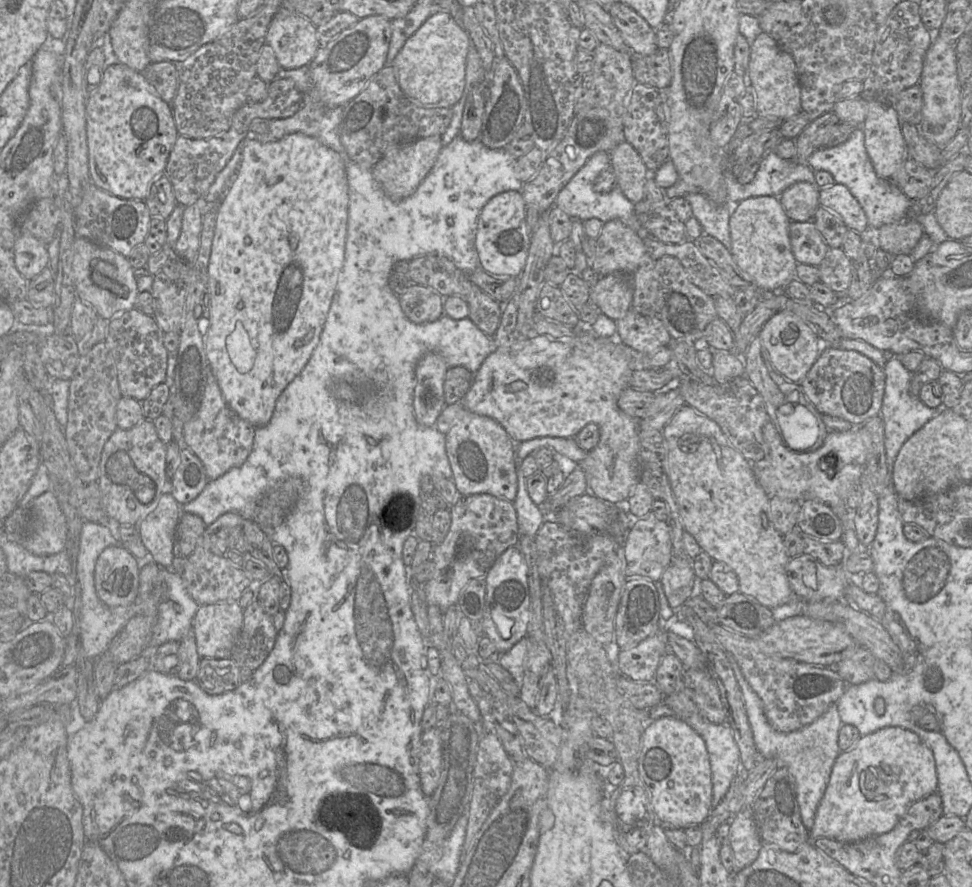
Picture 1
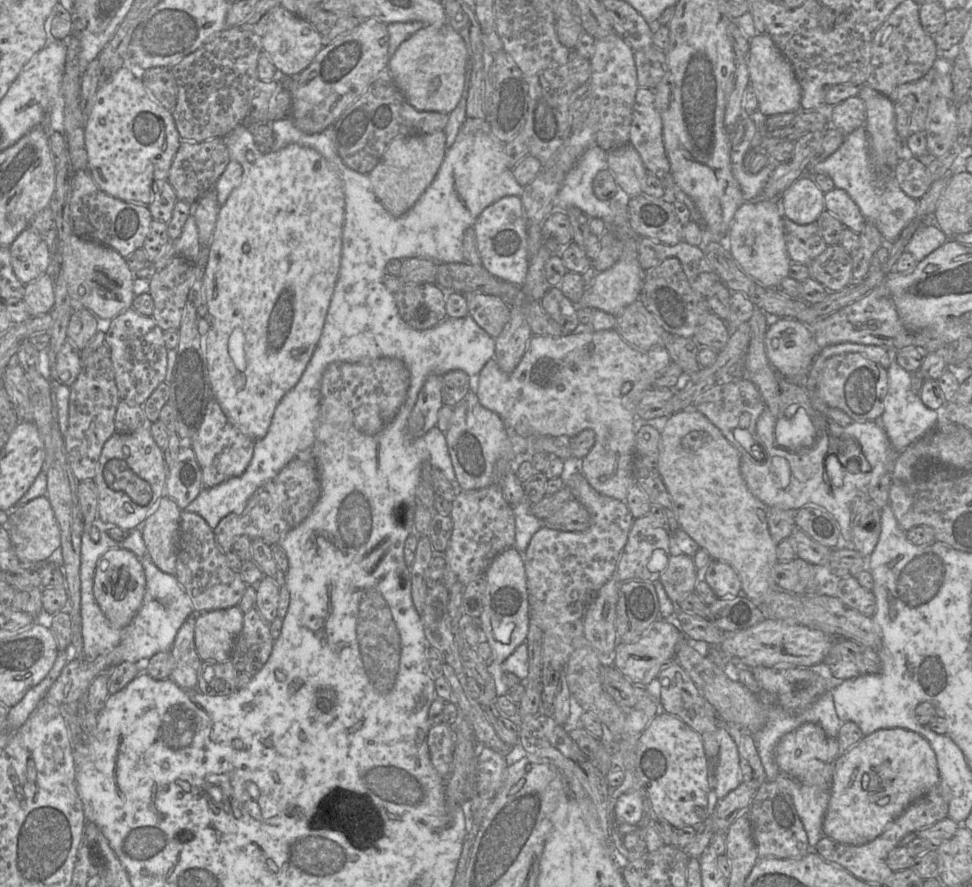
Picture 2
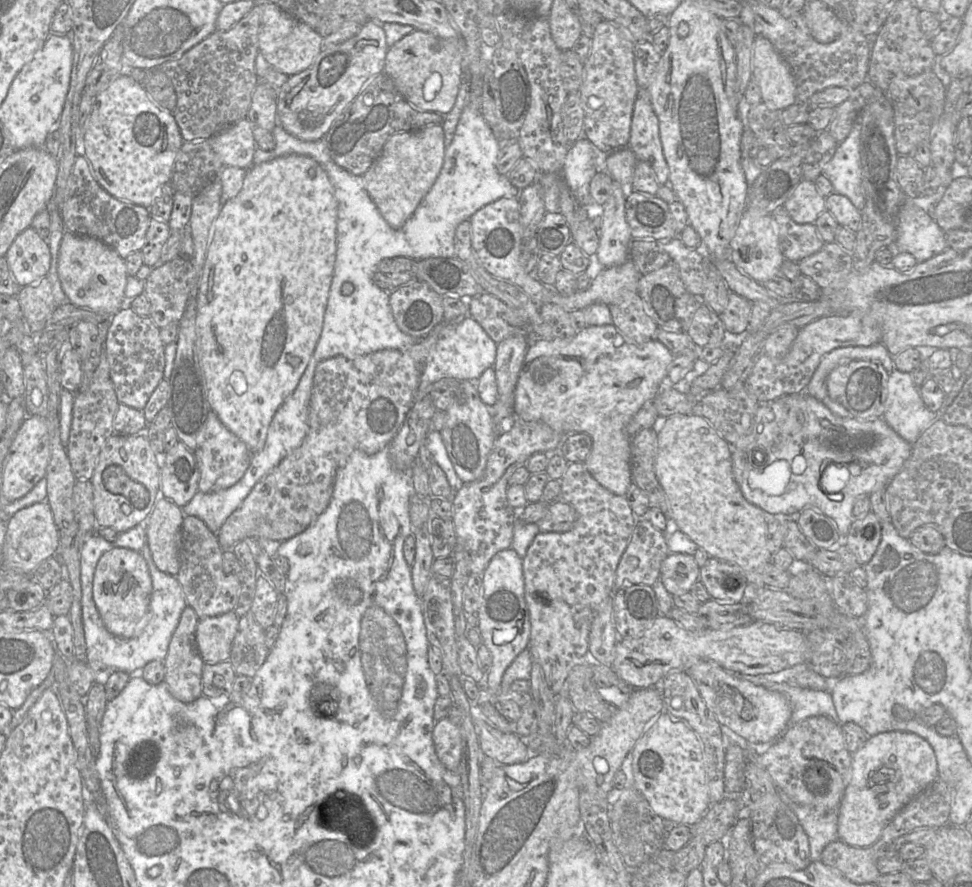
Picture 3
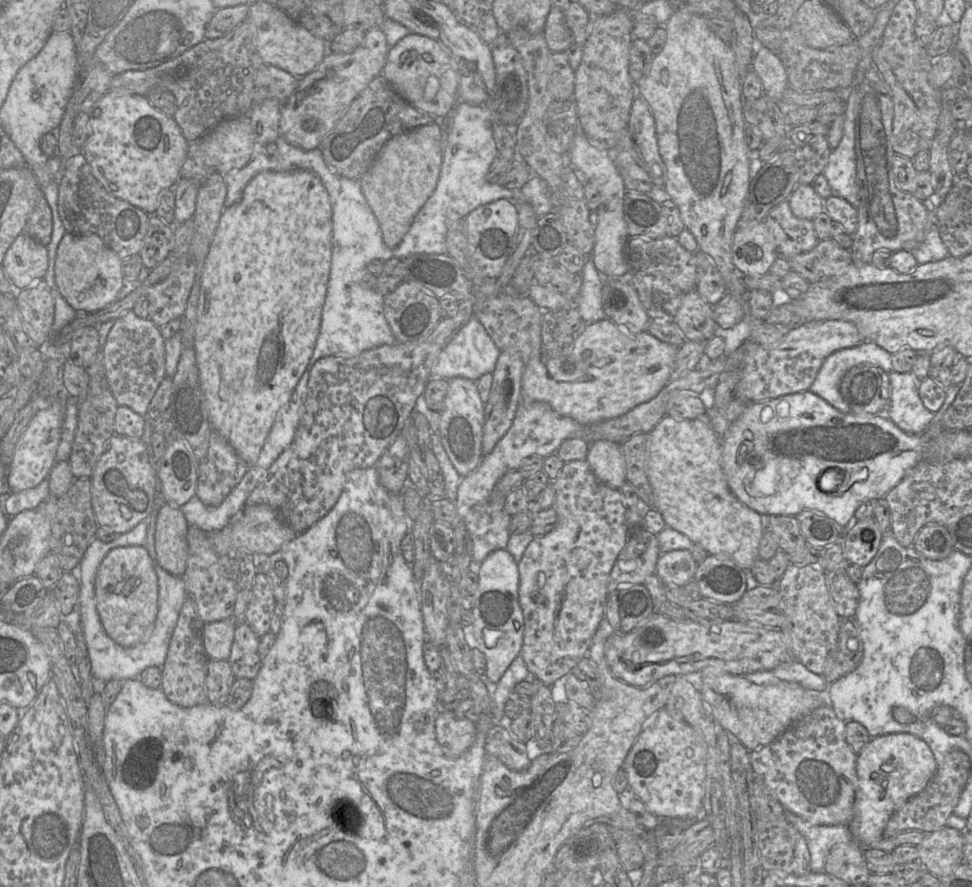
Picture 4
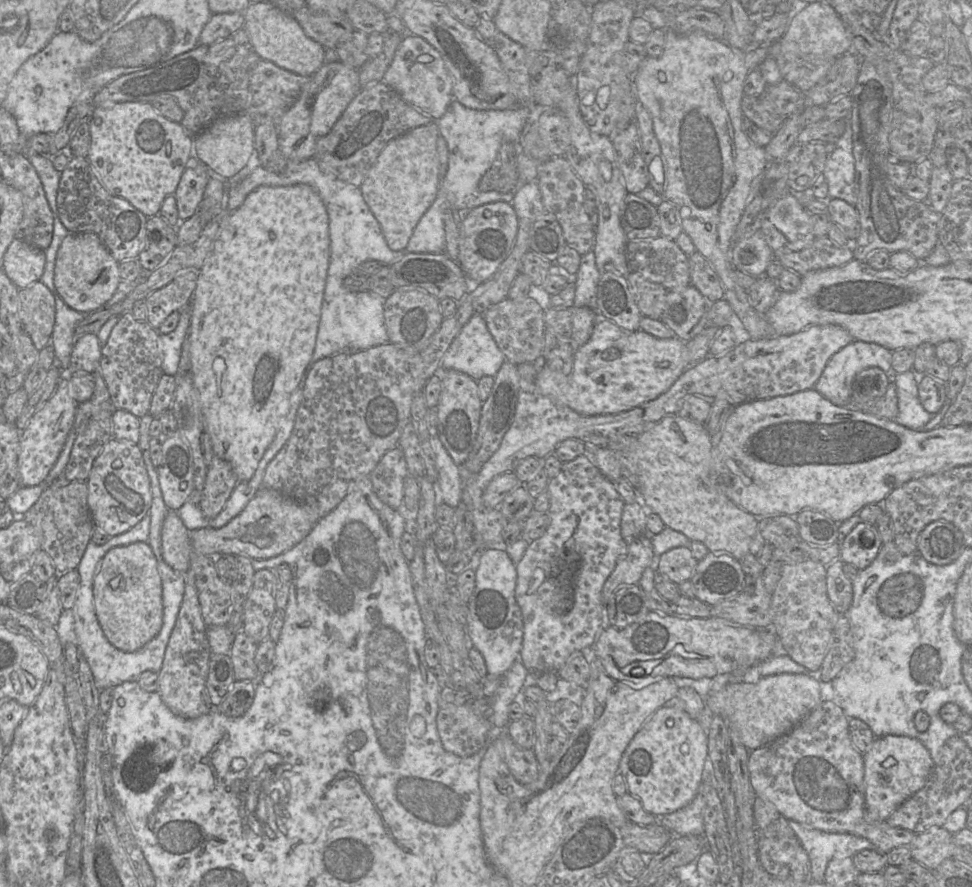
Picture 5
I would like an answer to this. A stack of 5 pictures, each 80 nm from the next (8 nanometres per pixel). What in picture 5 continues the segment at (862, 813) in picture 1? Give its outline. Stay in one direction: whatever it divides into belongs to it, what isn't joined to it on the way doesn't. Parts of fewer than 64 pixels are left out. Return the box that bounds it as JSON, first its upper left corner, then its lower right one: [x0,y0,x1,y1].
[863,735,933,821]

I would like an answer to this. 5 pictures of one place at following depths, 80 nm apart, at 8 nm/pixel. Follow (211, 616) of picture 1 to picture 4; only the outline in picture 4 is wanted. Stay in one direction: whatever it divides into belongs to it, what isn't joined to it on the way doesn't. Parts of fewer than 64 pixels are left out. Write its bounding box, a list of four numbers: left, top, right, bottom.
[203,618,237,660]

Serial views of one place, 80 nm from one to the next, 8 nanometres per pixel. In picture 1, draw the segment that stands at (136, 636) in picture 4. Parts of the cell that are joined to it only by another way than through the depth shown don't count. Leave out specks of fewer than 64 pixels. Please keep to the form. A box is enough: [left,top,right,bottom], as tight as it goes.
[94,546,141,608]

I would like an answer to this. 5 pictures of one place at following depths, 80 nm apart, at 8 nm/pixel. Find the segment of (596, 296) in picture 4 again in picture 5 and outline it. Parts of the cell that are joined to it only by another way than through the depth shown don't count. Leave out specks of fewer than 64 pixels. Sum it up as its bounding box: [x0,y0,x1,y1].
[573,250,600,311]

